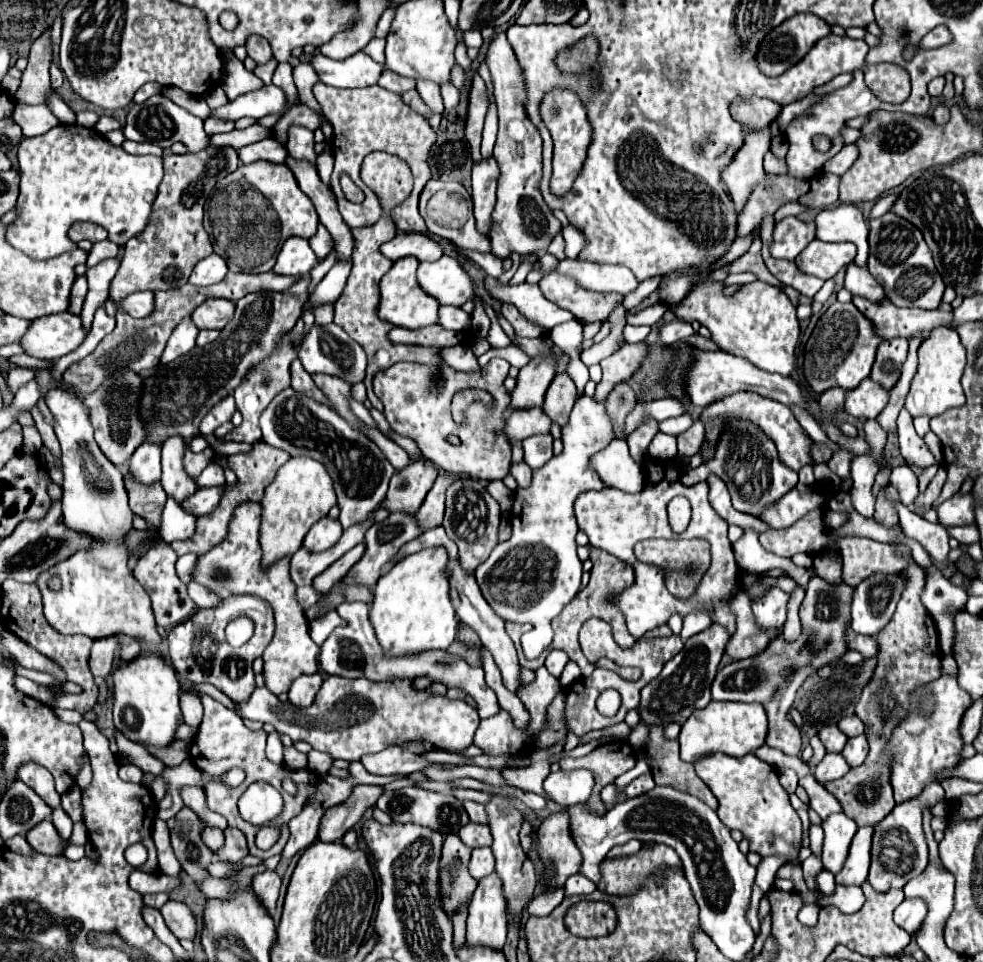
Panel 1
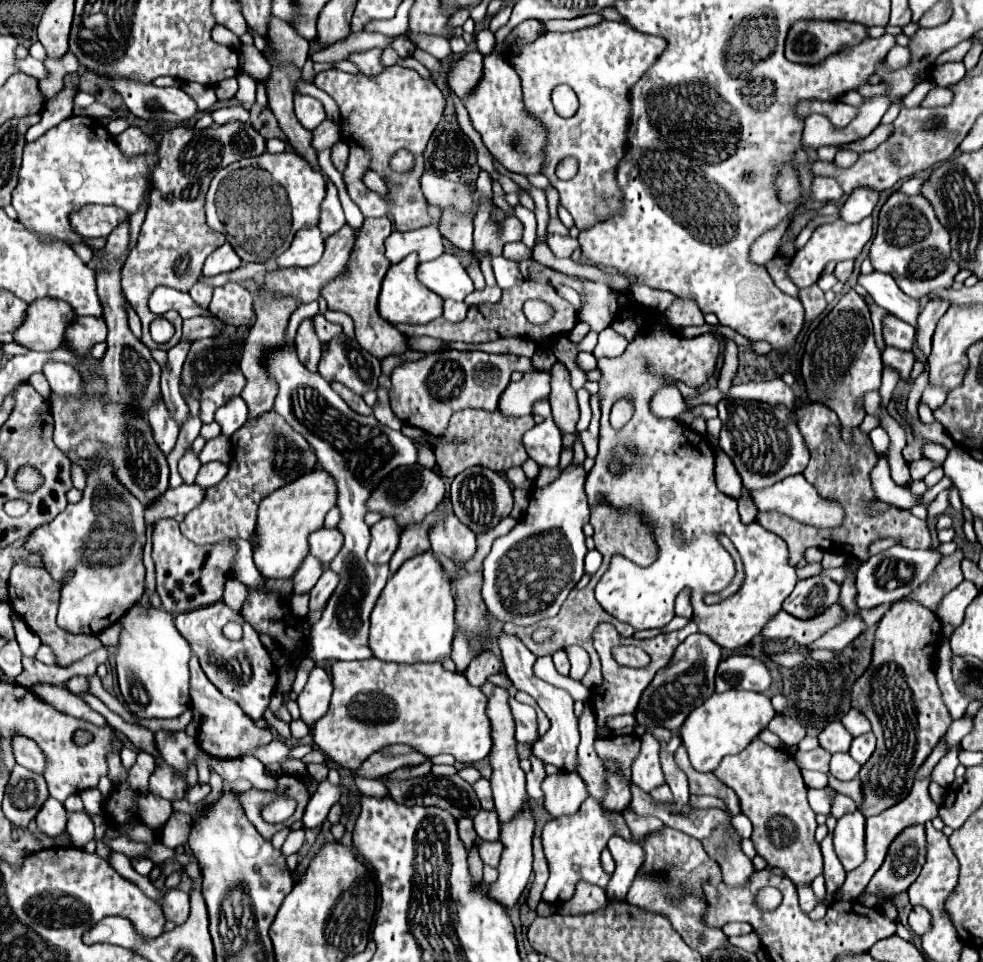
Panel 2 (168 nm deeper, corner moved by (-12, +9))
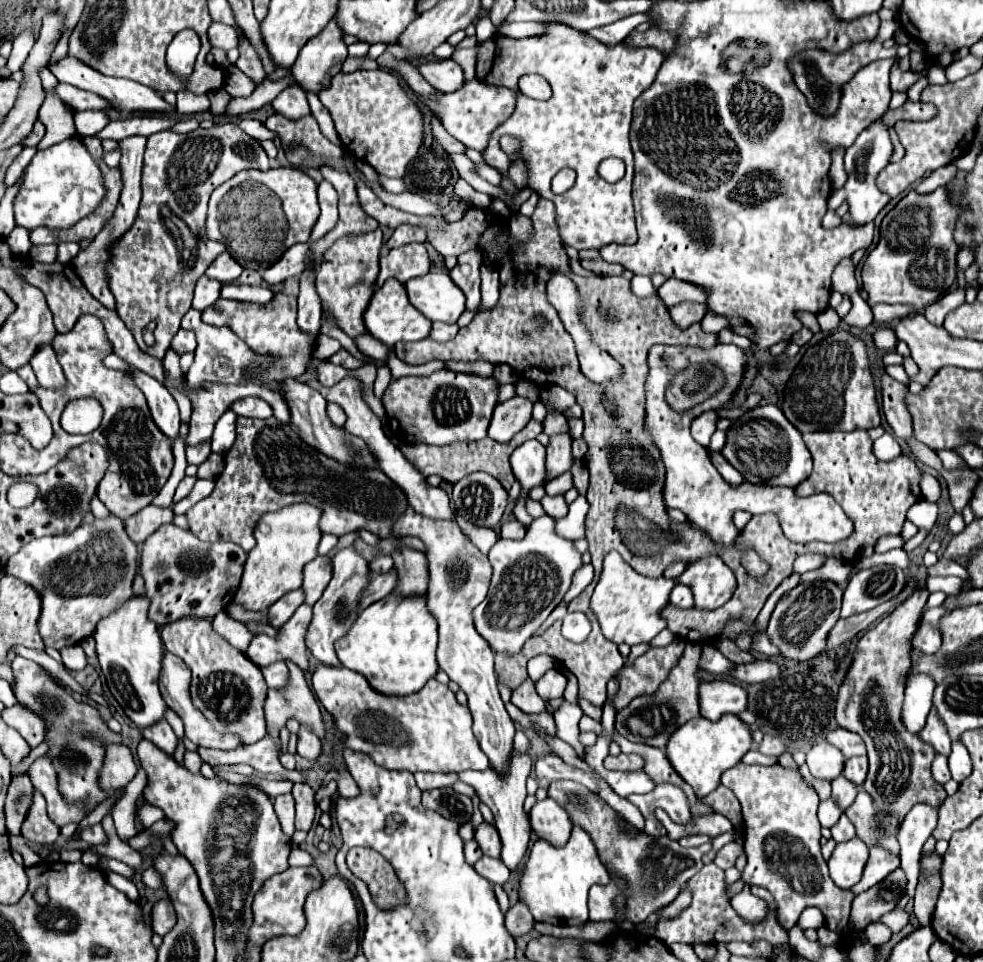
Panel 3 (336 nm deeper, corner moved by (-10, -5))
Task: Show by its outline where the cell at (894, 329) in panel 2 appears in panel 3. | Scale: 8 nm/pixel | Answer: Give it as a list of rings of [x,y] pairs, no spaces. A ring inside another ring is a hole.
[[[877,326],[875,328],[875,332],[873,332],[873,342],[875,342],[875,346],[879,348],[879,350],[883,350],[883,352],[893,352],[895,348],[897,348],[897,336],[895,336],[895,332],[891,330],[891,328],[887,328],[887,326]]]

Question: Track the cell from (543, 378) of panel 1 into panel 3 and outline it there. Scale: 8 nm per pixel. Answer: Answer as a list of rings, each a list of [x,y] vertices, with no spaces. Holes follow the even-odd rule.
[[[513,396],[511,400],[497,404],[489,426],[489,438],[497,442],[509,442],[513,434],[525,428],[525,424],[531,420],[531,410],[533,402],[523,396]]]

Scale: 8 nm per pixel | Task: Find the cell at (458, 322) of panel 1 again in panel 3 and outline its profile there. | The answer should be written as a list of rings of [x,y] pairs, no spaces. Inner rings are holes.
[[[435,322],[433,324],[433,330],[431,330],[431,338],[437,340],[437,342],[443,342],[443,340],[451,340],[455,334],[459,332],[459,326],[457,324],[443,324],[443,322]]]

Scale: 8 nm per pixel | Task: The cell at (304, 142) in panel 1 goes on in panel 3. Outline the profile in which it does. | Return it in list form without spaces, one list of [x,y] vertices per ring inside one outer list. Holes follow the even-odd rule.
[[[291,86],[287,90],[283,90],[273,102],[271,106],[275,108],[277,114],[289,118],[289,120],[299,120],[307,114],[311,114],[307,98],[305,98],[305,90],[301,86]]]

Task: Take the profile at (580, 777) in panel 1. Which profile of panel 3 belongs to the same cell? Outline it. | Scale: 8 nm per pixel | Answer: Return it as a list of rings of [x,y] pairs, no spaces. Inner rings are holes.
[[[545,798],[537,802],[531,812],[531,828],[545,838],[553,846],[563,846],[573,830],[573,822],[563,806],[559,806],[553,798]]]

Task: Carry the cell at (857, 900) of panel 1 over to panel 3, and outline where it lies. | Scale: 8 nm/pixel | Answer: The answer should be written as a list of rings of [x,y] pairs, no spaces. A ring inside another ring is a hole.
[[[893,909],[891,912],[883,915],[880,921],[891,928],[892,933],[898,933],[908,922],[909,914],[905,909]]]

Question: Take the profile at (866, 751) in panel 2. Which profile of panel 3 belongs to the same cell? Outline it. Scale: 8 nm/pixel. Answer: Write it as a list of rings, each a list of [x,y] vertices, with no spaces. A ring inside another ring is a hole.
[[[853,756],[853,758],[845,760],[843,776],[855,784],[863,784],[865,776],[867,776],[867,756]]]

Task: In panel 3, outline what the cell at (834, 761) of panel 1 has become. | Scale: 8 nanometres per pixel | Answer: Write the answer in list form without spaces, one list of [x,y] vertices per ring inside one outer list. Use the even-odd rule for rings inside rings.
[[[839,776],[839,778],[833,780],[833,796],[831,796],[831,798],[833,798],[843,810],[853,804],[857,792],[859,792],[859,786],[853,784],[853,782],[849,782],[845,776]]]

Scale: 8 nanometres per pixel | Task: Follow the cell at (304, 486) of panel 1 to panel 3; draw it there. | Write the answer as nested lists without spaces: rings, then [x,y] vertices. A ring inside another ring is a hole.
[[[307,502],[283,506],[275,512],[265,512],[255,526],[257,544],[247,554],[243,578],[233,600],[243,604],[247,610],[267,612],[267,608],[275,604],[281,596],[297,590],[303,582],[303,566],[317,556],[317,546],[321,540],[321,516],[323,510]]]

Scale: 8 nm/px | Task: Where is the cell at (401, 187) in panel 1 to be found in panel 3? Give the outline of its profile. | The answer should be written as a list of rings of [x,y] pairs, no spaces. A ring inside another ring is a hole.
[[[381,230],[373,234],[361,234],[357,238],[341,238],[329,254],[325,254],[325,266],[315,276],[315,290],[323,304],[323,318],[335,322],[349,338],[367,334],[363,312],[369,306],[373,288],[379,276],[379,252],[383,246]]]

